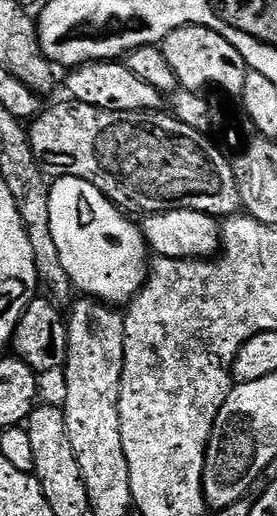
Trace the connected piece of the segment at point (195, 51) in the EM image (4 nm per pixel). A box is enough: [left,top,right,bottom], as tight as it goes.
[162,25,248,96]

